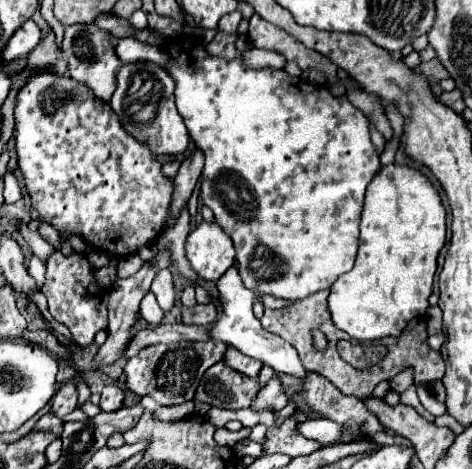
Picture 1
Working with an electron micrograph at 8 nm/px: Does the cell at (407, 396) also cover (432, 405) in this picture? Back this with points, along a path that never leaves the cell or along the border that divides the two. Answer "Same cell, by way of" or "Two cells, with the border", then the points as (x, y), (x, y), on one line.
Two cells, with the border (416, 386), (419, 399), (420, 402), (423, 404), (423, 407), (429, 413), (431, 413), (433, 417), (436, 418)

